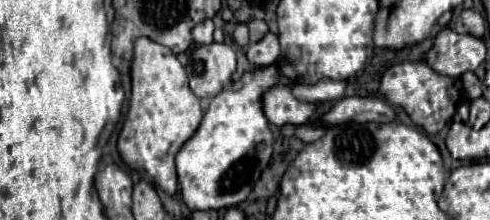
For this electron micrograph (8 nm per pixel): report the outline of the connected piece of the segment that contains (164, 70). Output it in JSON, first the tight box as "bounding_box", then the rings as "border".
{"bounding_box":[117,38,203,196],"border":[[[139,38],[135,42],[131,82],[133,90],[129,100],[129,112],[117,142],[119,154],[127,166],[135,170],[145,170],[155,182],[155,186],[159,186],[167,196],[175,196],[175,154],[201,124],[203,110],[199,98],[191,92],[187,72],[177,60],[177,56],[167,46],[151,42],[149,38]]]}

